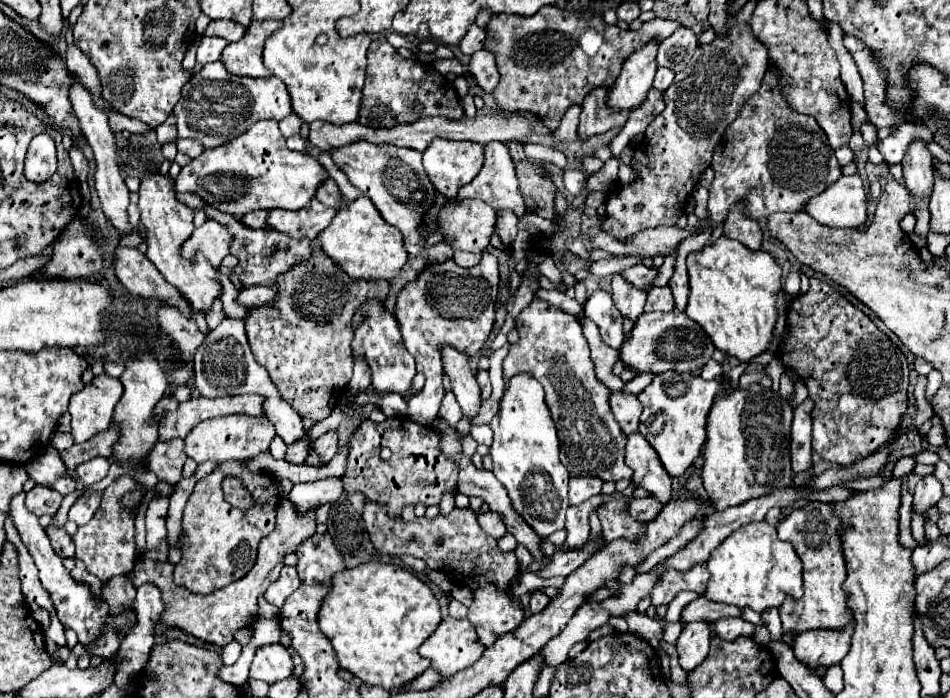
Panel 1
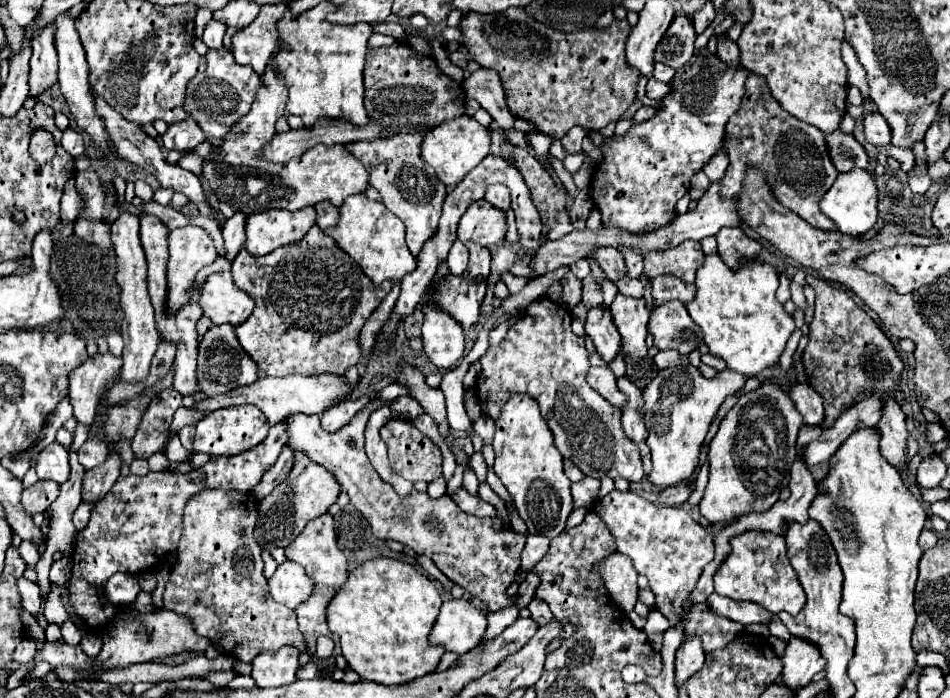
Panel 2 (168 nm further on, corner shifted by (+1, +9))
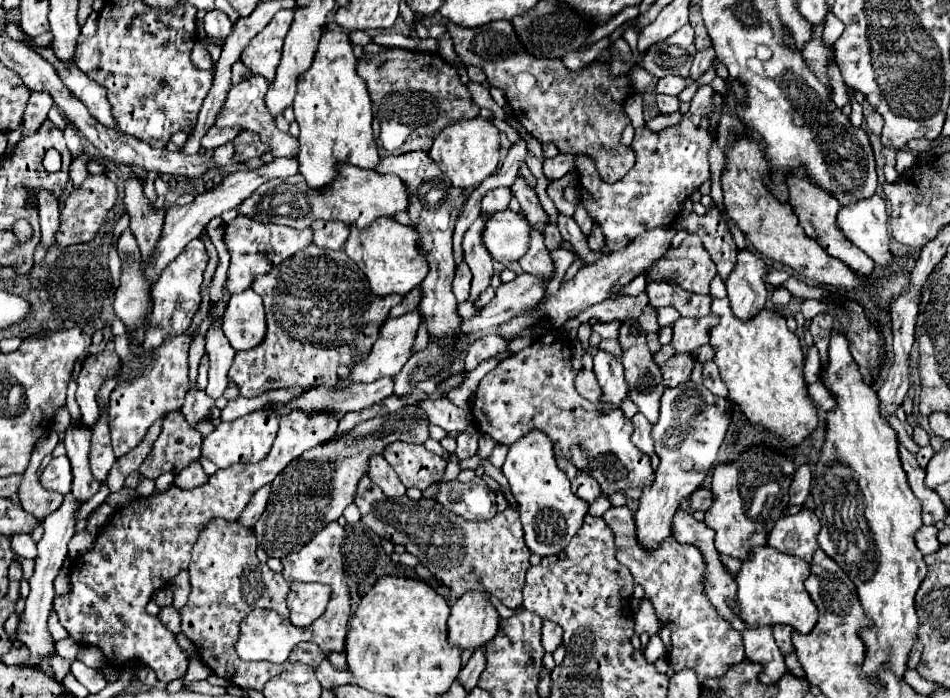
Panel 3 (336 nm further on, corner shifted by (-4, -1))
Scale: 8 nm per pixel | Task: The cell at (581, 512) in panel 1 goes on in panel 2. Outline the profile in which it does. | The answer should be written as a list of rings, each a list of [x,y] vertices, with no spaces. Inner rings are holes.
[[[585,476],[581,482],[575,482],[571,486],[571,492],[573,492],[575,508],[579,508],[583,504],[589,504],[597,496],[597,492],[599,492],[599,480]]]

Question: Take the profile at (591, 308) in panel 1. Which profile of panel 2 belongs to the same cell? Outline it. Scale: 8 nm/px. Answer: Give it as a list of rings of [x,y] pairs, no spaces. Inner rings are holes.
[[[595,306],[587,312],[585,332],[593,340],[597,354],[603,358],[603,362],[611,364],[621,348],[621,336],[617,334],[617,328],[613,326],[613,318],[609,310],[601,310],[601,306]]]

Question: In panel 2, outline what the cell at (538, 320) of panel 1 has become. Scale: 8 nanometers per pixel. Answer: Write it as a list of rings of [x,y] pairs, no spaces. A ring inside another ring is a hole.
[[[539,298],[529,304],[525,310],[525,316],[507,332],[501,344],[489,346],[487,352],[481,356],[481,376],[475,384],[477,398],[481,402],[483,414],[497,420],[501,406],[513,396],[513,394],[527,394],[537,400],[541,414],[545,422],[549,424],[549,430],[553,432],[555,446],[563,454],[563,458],[573,460],[573,464],[587,476],[593,478],[625,478],[629,482],[637,482],[645,476],[641,456],[637,446],[625,436],[621,428],[621,410],[607,402],[601,394],[597,394],[587,382],[585,374],[591,368],[589,364],[589,352],[585,350],[585,336],[575,336],[571,330],[571,314],[565,306],[559,306],[557,302],[551,302],[549,298]]]

